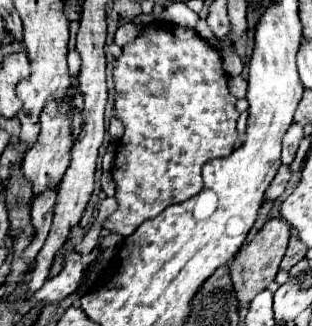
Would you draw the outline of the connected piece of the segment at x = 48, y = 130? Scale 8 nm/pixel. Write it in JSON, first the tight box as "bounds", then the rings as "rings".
{"bounds":[22,91,80,195],"rings":[[[68,91],[66,95],[58,97],[58,99],[48,99],[44,105],[44,111],[40,113],[40,135],[38,141],[34,143],[32,149],[28,149],[24,163],[22,163],[22,171],[28,179],[34,181],[34,195],[40,195],[40,191],[44,191],[50,185],[58,185],[62,175],[68,169],[70,163],[70,151],[74,145],[74,137],[72,137],[72,109],[74,109],[74,95],[80,91]]]}

